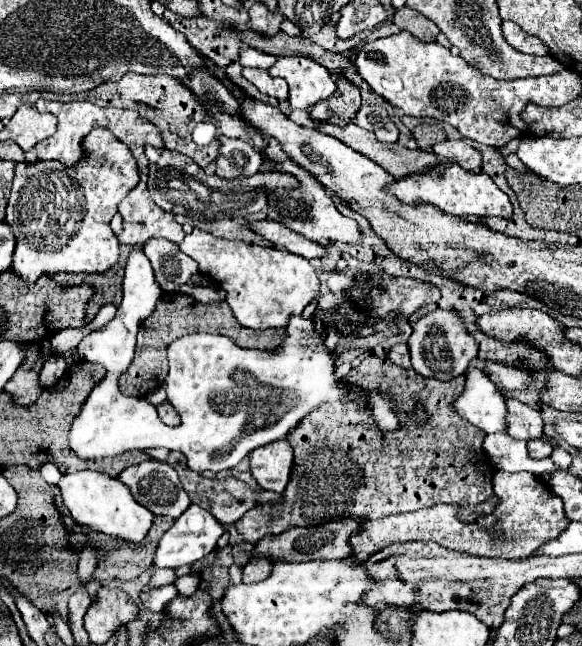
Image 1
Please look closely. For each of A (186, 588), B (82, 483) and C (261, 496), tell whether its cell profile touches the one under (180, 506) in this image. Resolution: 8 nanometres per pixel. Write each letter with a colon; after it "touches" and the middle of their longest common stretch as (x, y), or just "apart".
A: apart
B: touches (134, 498)
C: touches (180, 481)

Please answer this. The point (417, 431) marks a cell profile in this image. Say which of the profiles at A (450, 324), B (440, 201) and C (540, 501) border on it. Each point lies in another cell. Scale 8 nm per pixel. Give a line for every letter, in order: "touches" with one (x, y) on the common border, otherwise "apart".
A: touches (433, 377)
B: apart
C: touches (432, 506)

